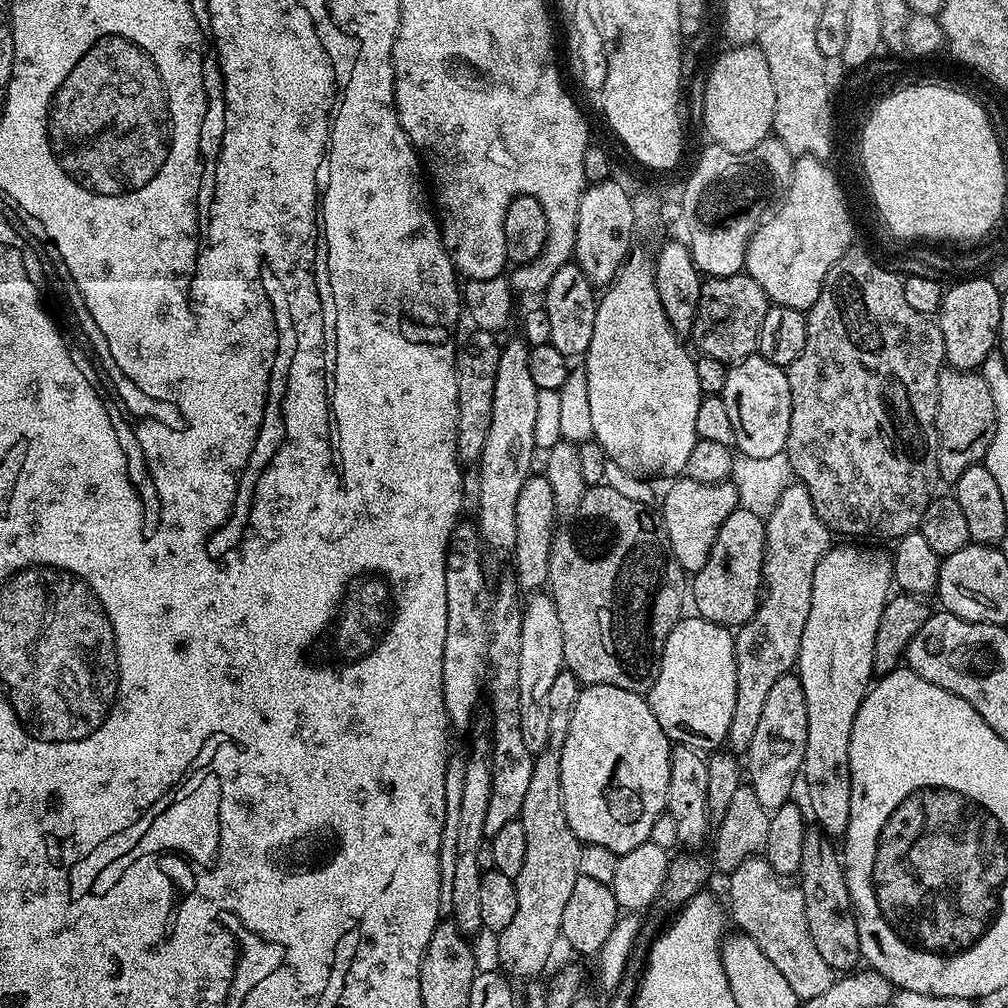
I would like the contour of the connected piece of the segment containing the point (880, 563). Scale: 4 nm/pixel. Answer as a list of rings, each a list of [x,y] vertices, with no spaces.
[[[840,542],[837,546],[829,547],[828,552],[818,562],[814,570],[814,586],[810,594],[810,614],[806,618],[806,630],[802,630],[802,646],[800,647],[800,657],[796,659],[796,668],[804,693],[806,694],[806,714],[808,715],[808,729],[806,730],[806,754],[802,765],[802,780],[808,783],[808,804],[810,816],[814,819],[815,827],[819,828],[825,836],[829,838],[843,837],[846,826],[850,822],[850,734],[854,726],[854,718],[862,706],[864,696],[874,680],[872,667],[874,666],[874,638],[878,634],[878,622],[882,618],[882,610],[886,606],[890,593],[894,588],[894,577],[892,575],[892,560],[884,552],[879,552],[876,548],[859,548],[856,542]]]

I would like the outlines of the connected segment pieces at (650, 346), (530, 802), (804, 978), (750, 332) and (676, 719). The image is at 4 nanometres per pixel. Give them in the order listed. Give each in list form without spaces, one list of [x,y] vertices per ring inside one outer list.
[[[639,250],[633,251],[625,260],[605,292],[608,293],[605,296],[603,293],[596,305],[594,334],[582,360],[589,382],[592,435],[609,461],[616,463],[624,473],[641,478],[679,477],[698,439],[696,419],[702,393],[696,360],[684,349],[685,341],[670,326],[666,310],[662,310],[662,298],[658,298],[653,261],[644,260]]]
[[[562,671],[550,689],[550,738],[542,751],[535,753],[530,774],[530,786],[526,790],[526,798],[522,802],[519,819],[522,830],[526,830],[526,863],[522,865],[522,874],[515,876],[518,890],[518,911],[510,921],[510,926],[498,934],[500,940],[496,944],[496,956],[500,959],[499,967],[509,977],[536,976],[548,964],[552,951],[556,948],[556,940],[561,939],[562,913],[566,911],[566,902],[574,890],[574,882],[578,882],[580,874],[580,840],[570,830],[566,822],[566,814],[562,806],[562,746],[566,742],[566,734],[570,730],[570,714],[574,702],[578,702],[578,694],[582,685],[573,672]]]
[[[759,855],[751,856],[742,866],[738,866],[727,877],[728,880],[728,900],[726,908],[730,913],[730,920],[737,924],[739,931],[745,936],[754,938],[758,942],[758,950],[774,962],[774,967],[781,972],[782,978],[790,982],[790,990],[794,990],[797,1001],[803,1002],[810,998],[818,998],[818,994],[826,994],[830,990],[834,973],[830,966],[826,966],[826,961],[822,959],[822,954],[818,954],[818,949],[814,946],[814,938],[810,938],[810,926],[806,926],[806,902],[802,898],[802,890],[799,883],[791,879],[780,876],[768,865],[767,860]]]
[[[747,274],[738,276],[709,276],[700,285],[700,301],[690,337],[703,355],[731,366],[748,356],[757,355],[760,347],[762,318],[770,307],[767,294]]]
[[[698,614],[685,615],[670,630],[666,646],[662,646],[662,658],[658,666],[658,678],[646,694],[646,699],[658,726],[668,735],[673,745],[684,744],[701,753],[708,754],[721,747],[728,740],[730,718],[734,718],[734,698],[736,697],[736,641],[733,633],[723,624],[703,620]]]

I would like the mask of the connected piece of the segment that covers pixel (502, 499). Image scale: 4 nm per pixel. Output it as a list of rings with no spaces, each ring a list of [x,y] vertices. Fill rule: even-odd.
[[[522,338],[504,340],[498,358],[498,378],[494,378],[494,406],[490,414],[490,434],[486,434],[486,446],[482,446],[482,454],[478,461],[481,472],[479,483],[479,505],[474,513],[480,538],[485,549],[493,548],[496,552],[511,553],[516,546],[518,526],[514,522],[514,510],[518,506],[518,494],[522,494],[522,486],[533,475],[532,455],[538,452],[536,446],[536,422],[538,420],[538,394],[540,389],[534,386],[534,378],[530,374],[529,345]]]

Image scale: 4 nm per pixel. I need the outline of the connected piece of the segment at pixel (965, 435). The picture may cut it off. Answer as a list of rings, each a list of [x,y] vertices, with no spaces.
[[[945,366],[940,369],[940,377],[938,378],[938,406],[936,407],[936,433],[938,434],[938,474],[941,481],[948,486],[955,485],[958,478],[962,478],[962,474],[966,474],[966,470],[970,470],[970,466],[981,463],[984,456],[990,450],[990,442],[994,442],[994,430],[996,429],[996,411],[994,410],[994,398],[990,395],[990,386],[986,386],[986,378],[980,375],[979,371],[963,372],[951,366]]]

